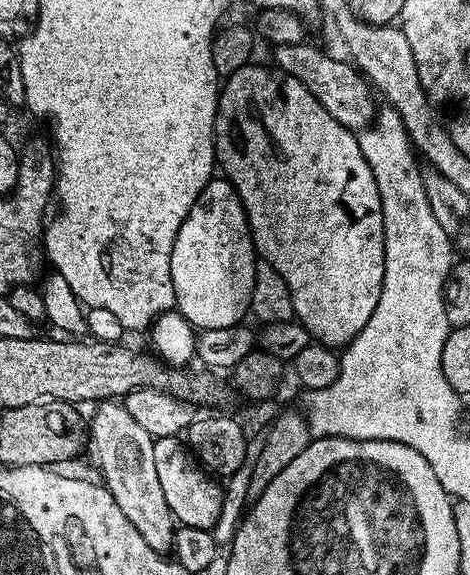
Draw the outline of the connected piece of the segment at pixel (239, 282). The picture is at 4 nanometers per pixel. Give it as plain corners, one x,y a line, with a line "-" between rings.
222,175
215,176
204,187
204,191
200,191
184,223
180,223
180,231
172,247
172,287
177,312
182,313
184,319
188,319
188,323
198,331
239,324
244,318
242,316
250,313
255,264
254,240
242,200
238,198
238,192
234,190
231,181

